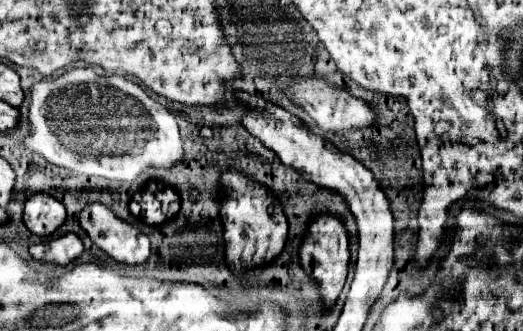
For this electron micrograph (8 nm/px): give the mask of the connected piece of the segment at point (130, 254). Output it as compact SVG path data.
M88 202L80 216L78 216L80 226L88 232L90 240L94 244L98 244L108 256L112 256L118 262L128 262L128 264L136 264L136 262L144 262L150 256L150 240L148 236L134 224L118 218L106 204L102 202Z

